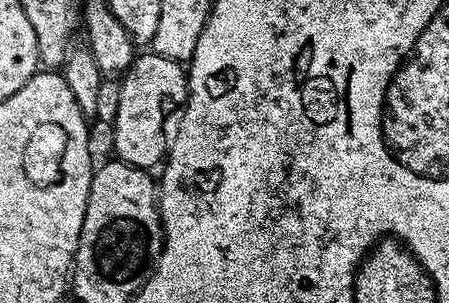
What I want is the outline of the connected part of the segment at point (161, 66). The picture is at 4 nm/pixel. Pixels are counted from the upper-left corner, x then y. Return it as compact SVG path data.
M142 51L120 77L120 108L112 126L114 132L113 156L137 169L153 170L163 164L168 152L166 116L170 108L186 103L187 70L183 62L164 59L153 51Z

